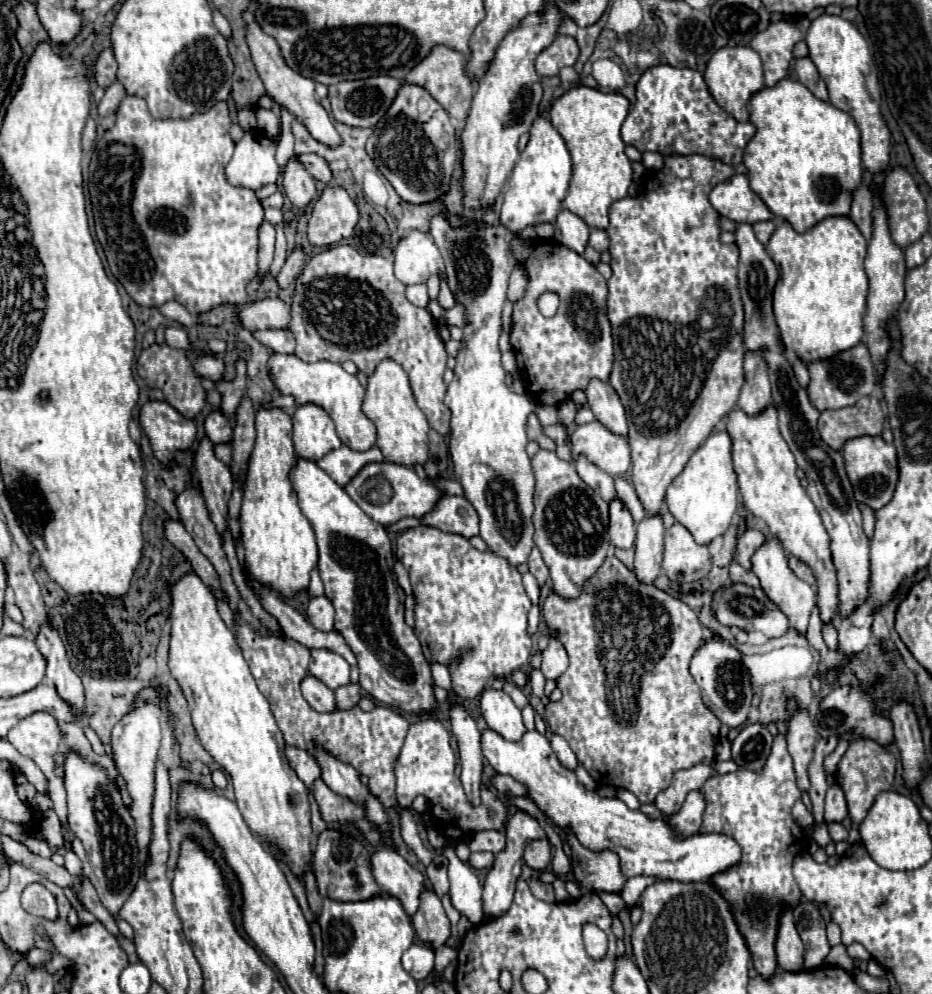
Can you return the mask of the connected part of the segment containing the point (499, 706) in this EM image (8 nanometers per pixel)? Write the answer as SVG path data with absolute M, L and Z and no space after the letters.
M490 688L482 692L480 708L482 708L482 716L488 728L498 732L504 740L518 742L524 736L526 728L522 722L520 708L512 702L512 698L504 690Z

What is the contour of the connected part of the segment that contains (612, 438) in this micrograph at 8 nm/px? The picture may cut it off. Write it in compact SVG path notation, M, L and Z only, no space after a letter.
M598 420L572 432L572 456L584 454L610 476L622 476L630 468L630 444L626 436L614 434Z

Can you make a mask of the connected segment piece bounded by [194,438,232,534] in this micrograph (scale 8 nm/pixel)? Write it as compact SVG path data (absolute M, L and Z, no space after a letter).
M202 438L194 456L194 476L202 488L208 512L218 532L222 534L228 518L228 500L232 492L232 474L216 454L214 444L208 438Z

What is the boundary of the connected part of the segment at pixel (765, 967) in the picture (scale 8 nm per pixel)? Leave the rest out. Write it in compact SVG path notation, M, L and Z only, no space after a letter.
M784 734L774 736L772 752L764 764L764 770L714 774L708 778L702 790L708 798L708 806L700 830L722 832L736 838L744 854L744 862L740 862L736 870L728 870L728 874L716 874L716 878L710 878L708 882L716 886L724 898L728 898L732 914L740 926L740 932L744 934L744 940L748 942L748 950L752 952L752 966L760 976L770 978L776 968L776 918L780 914L782 902L796 906L800 900L800 888L792 876L792 862L808 844L804 830L790 814L794 802L800 798L800 790L796 786L792 758L786 750Z

